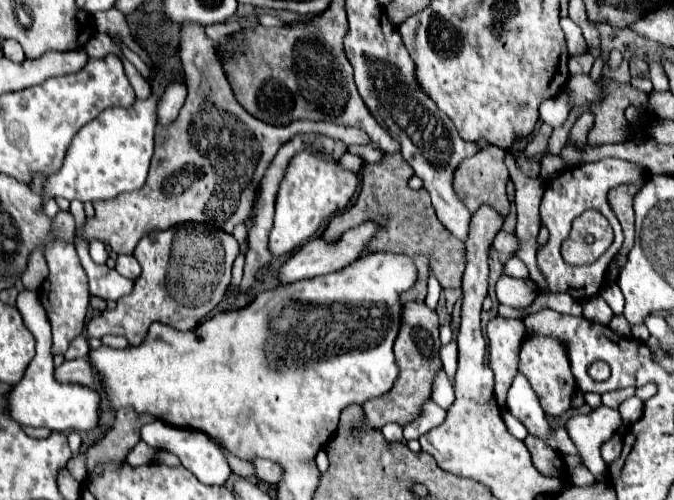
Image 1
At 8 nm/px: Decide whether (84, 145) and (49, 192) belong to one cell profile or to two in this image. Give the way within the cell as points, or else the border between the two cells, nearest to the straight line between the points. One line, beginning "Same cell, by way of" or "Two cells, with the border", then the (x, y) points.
Same cell, by way of (69, 169)

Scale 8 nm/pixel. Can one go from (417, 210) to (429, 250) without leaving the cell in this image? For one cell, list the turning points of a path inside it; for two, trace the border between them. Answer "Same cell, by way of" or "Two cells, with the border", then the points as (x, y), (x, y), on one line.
Same cell, by way of (421, 229)

